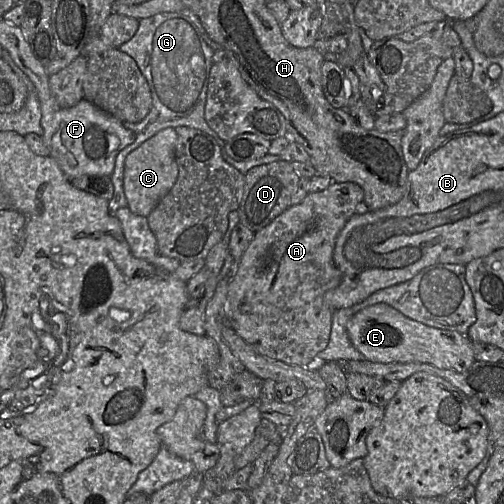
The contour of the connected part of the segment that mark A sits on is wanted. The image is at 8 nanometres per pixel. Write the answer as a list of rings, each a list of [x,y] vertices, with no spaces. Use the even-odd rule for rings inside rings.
[[[332,182],[322,191],[308,193],[300,203],[290,205],[271,223],[254,233],[228,282],[224,318],[258,354],[289,365],[313,369],[316,355],[329,342],[334,311],[326,304],[324,295],[341,281],[341,273],[333,259],[335,242],[363,199],[364,191],[358,184]]]

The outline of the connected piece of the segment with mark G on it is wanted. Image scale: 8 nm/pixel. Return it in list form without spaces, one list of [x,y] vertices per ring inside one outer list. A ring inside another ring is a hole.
[[[176,12],[158,13],[139,20],[136,34],[119,47],[119,50],[132,57],[141,73],[147,80],[152,96],[151,110],[140,122],[123,122],[126,129],[134,134],[134,141],[122,149],[116,156],[115,166],[111,175],[113,195],[109,201],[109,209],[116,212],[127,206],[124,193],[124,163],[127,155],[165,128],[186,126],[201,130],[211,136],[220,148],[222,158],[243,175],[255,166],[275,162],[280,155],[270,155],[250,160],[236,161],[229,157],[224,150],[224,141],[213,131],[205,121],[204,108],[208,85],[209,71],[213,64],[212,56],[215,50],[222,47],[211,40],[205,33],[200,36],[199,31],[189,23],[189,17]]]

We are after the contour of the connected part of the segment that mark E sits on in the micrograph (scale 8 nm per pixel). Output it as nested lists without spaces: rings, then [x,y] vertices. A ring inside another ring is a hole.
[[[386,303],[369,305],[347,323],[348,336],[366,360],[375,363],[426,363],[439,369],[466,371],[476,360],[472,341],[457,331],[427,326]]]

